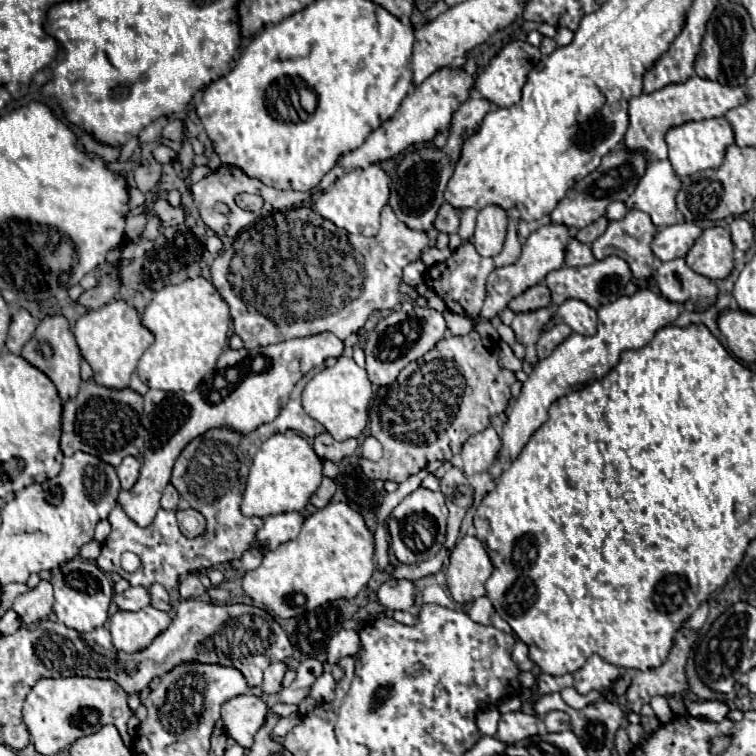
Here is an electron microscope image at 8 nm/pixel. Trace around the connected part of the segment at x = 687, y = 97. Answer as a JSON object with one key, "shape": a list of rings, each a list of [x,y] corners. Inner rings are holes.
{"shape":[[[691,77],[685,83],[667,85],[651,95],[643,93],[629,99],[629,129],[625,133],[625,147],[643,153],[649,161],[667,159],[665,133],[685,121],[701,121],[711,117],[723,117],[729,109],[741,105],[747,99],[745,87],[727,87],[717,81]]]}

